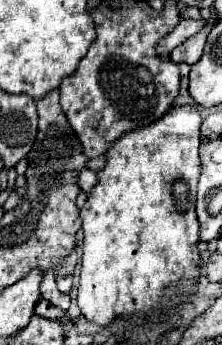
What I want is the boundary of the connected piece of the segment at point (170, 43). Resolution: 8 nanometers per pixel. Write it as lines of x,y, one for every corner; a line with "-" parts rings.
181,19
173,31
169,31
165,37
161,37
161,43
157,43
157,51
161,53
161,57
169,57
177,45
181,45
185,39
193,37
203,25
205,25
203,19

